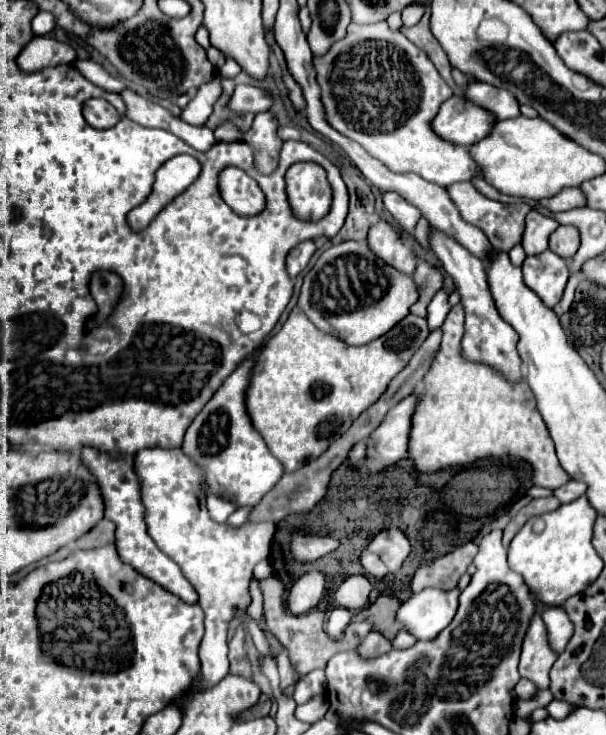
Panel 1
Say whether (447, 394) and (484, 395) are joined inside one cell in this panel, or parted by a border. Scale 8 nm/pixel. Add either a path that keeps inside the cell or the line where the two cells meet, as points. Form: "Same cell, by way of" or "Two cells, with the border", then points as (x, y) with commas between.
Same cell, by way of (473, 383)

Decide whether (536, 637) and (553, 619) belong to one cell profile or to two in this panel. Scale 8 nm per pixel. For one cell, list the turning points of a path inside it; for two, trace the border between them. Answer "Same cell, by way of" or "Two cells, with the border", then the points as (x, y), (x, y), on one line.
Two cells, with the border (540, 610), (542, 621), (546, 626), (547, 640), (549, 641), (550, 649), (553, 649), (553, 652), (557, 653), (557, 655)

